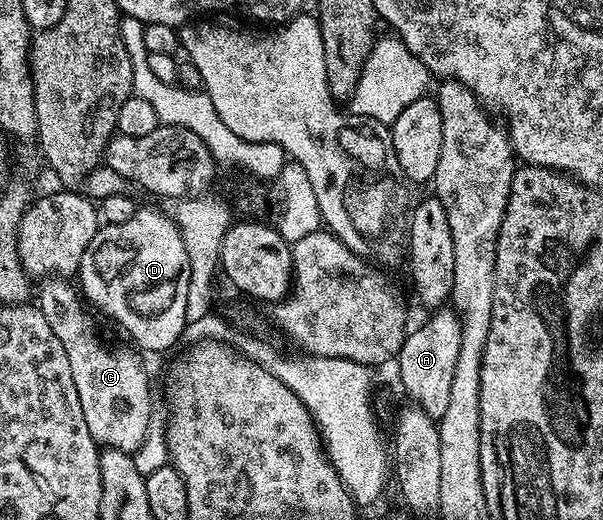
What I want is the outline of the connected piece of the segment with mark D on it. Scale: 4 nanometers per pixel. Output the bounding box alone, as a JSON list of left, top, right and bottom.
[76,207,190,354]

